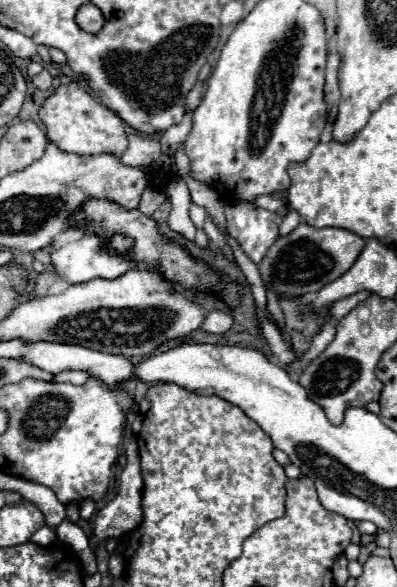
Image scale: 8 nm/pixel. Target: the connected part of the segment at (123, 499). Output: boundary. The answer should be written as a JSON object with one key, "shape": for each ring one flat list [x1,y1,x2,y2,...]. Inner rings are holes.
{"shape":[[132,440,126,448,128,466,120,476,120,492,114,500,104,504,94,522,94,542,104,538,122,538,126,532,134,530,140,524,142,510,142,476,140,476,140,458,136,440]]}

